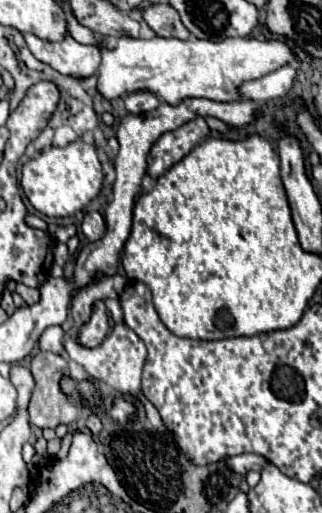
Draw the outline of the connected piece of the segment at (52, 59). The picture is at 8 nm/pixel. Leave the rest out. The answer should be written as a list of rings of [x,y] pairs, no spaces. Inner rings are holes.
[[[26,33],[24,39],[26,39],[30,51],[34,53],[34,57],[48,63],[58,73],[70,75],[70,77],[78,75],[80,79],[96,75],[96,69],[100,65],[100,49],[98,47],[82,45],[82,43],[74,41],[70,35],[60,43],[44,41],[30,33]]]

